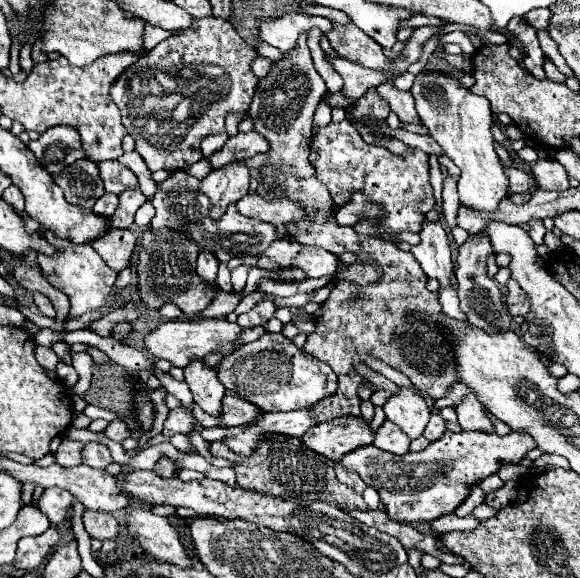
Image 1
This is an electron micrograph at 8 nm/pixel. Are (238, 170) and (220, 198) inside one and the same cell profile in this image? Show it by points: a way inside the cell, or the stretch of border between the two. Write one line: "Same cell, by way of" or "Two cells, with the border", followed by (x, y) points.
Same cell, by way of (224, 198)

